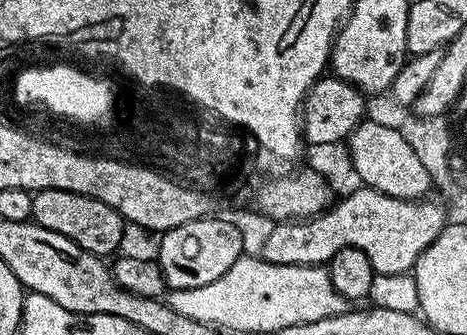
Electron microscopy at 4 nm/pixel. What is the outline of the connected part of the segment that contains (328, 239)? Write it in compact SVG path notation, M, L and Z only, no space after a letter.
M357 188L347 198L333 203L329 208L313 218L280 222L271 225L270 235L262 242L260 257L263 262L272 264L296 264L297 266L320 266L329 263L340 248L360 248L368 260L372 260L375 274L404 274L413 271L418 258L430 247L432 240L440 236L442 229L448 224L446 210L438 202L431 200L400 200L392 196L384 196L380 192L369 188Z

